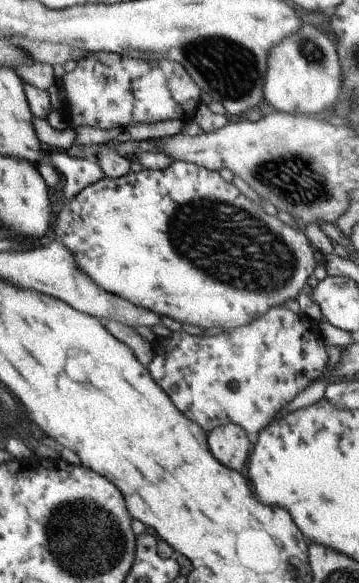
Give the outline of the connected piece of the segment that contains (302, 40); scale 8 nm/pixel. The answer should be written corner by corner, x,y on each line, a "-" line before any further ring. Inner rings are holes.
308,23
275,43
268,52
262,100
273,110
292,115
321,115
331,112
342,85
340,64
334,44

